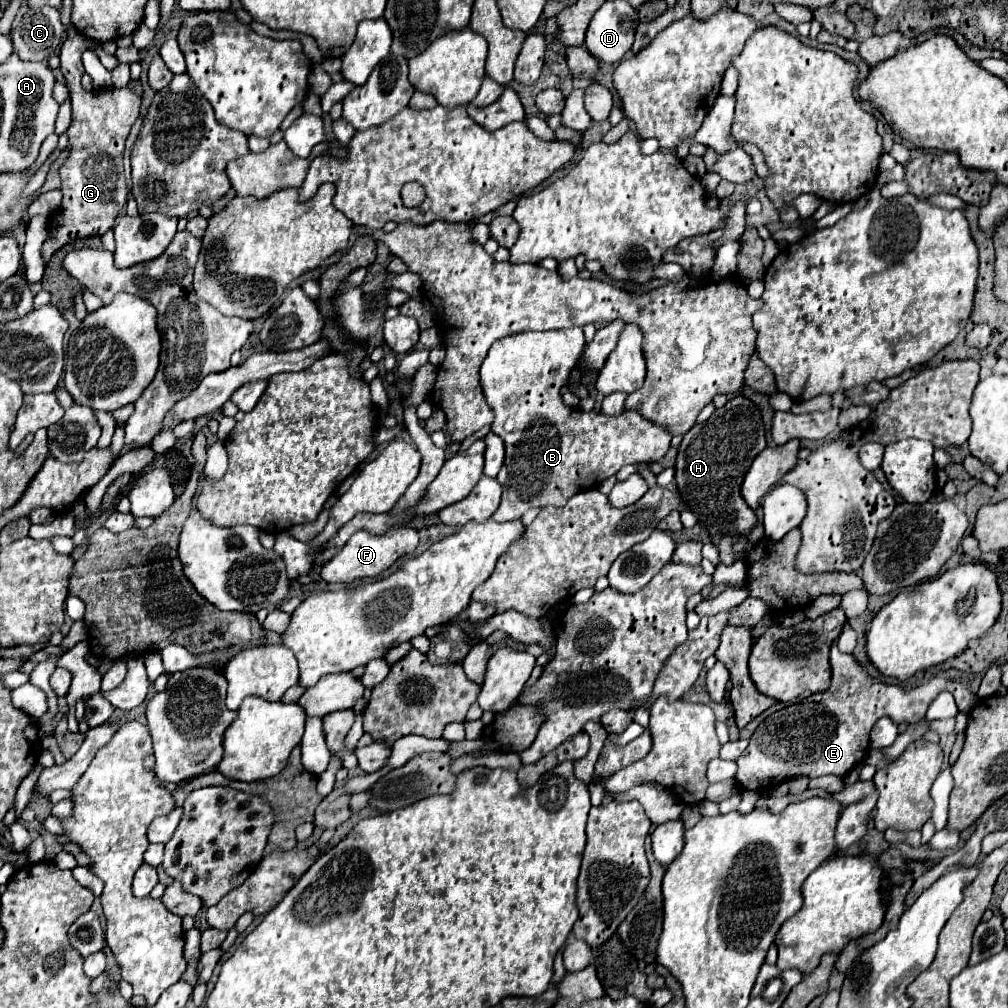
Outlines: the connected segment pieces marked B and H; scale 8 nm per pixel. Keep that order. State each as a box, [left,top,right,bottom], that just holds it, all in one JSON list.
[[481,327,673,521],[675,397,765,563]]

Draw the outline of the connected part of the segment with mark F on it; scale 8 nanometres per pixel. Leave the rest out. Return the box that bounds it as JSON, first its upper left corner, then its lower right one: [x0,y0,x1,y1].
[321,527,419,583]

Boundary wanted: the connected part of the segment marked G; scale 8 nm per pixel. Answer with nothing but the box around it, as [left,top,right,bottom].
[41,35,141,263]

